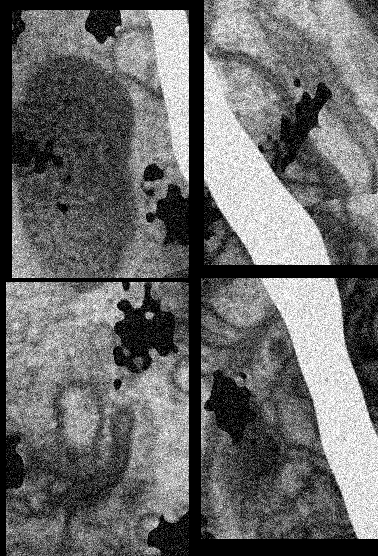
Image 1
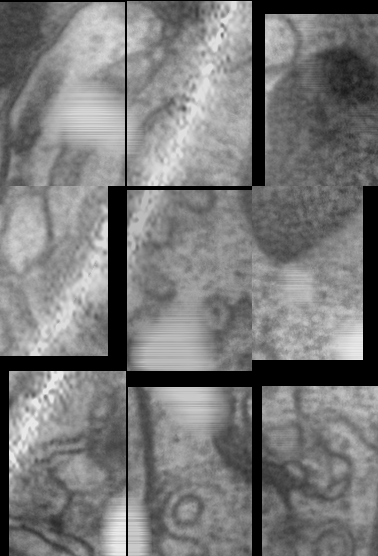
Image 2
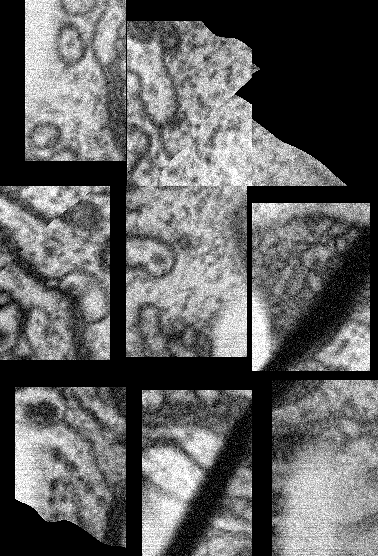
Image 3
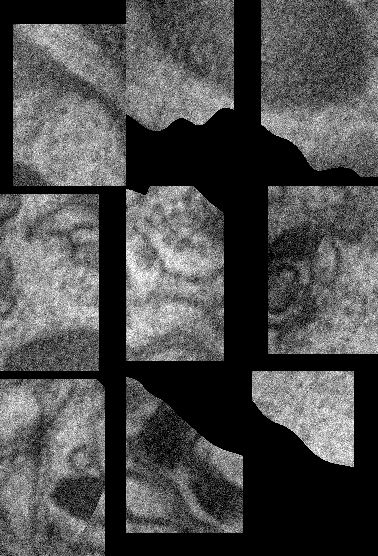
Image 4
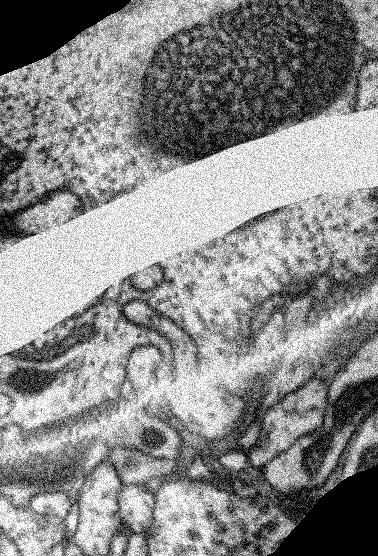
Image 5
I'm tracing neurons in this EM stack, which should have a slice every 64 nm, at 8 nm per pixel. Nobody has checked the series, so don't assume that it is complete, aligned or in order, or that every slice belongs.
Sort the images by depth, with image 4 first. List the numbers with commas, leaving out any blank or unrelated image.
4, 3, 2, 1, 5

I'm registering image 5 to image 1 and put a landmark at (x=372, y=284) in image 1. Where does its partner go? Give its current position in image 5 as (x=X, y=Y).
(x=215, y=468)

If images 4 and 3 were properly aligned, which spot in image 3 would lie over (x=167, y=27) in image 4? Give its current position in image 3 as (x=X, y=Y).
(x=305, y=233)

